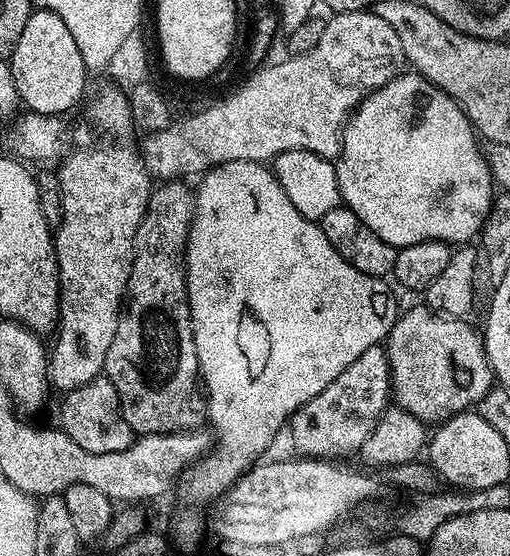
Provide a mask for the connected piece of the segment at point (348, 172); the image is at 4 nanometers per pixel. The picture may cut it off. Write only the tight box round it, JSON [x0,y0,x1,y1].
[335,72,491,247]

